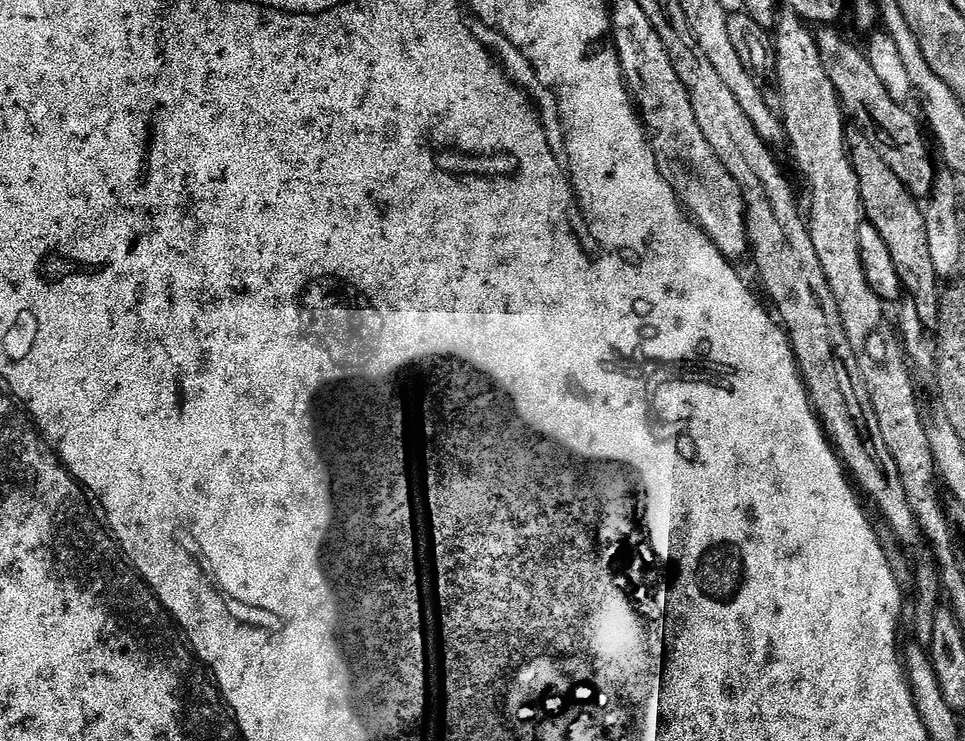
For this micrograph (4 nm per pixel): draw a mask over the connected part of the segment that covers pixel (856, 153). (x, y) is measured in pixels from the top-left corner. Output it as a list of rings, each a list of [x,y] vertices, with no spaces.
[[[860,140],[850,152],[859,183],[858,204],[859,207],[864,207],[863,219],[872,225],[885,243],[892,265],[896,268],[900,287],[916,307],[915,319],[924,326],[935,325],[939,308],[938,287],[936,288],[936,274],[932,270],[934,261],[929,255],[922,214],[919,213],[918,203],[909,187],[900,181],[897,169],[892,166],[887,168],[883,158],[879,156],[881,153],[873,148],[866,141]]]

